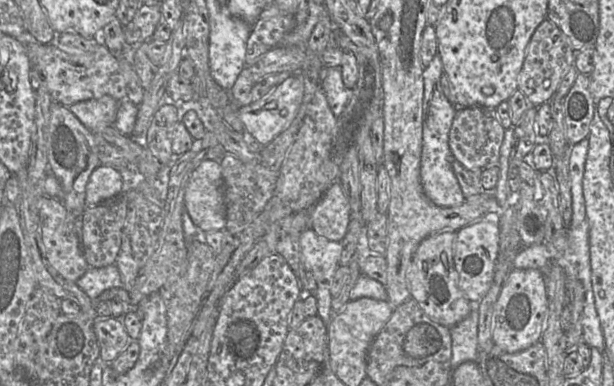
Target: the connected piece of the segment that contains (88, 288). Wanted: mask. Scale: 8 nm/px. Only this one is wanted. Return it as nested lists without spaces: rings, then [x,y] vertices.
[[[115,263],[106,267],[88,268],[76,283],[90,299],[98,298],[106,290],[123,288],[121,274]]]

